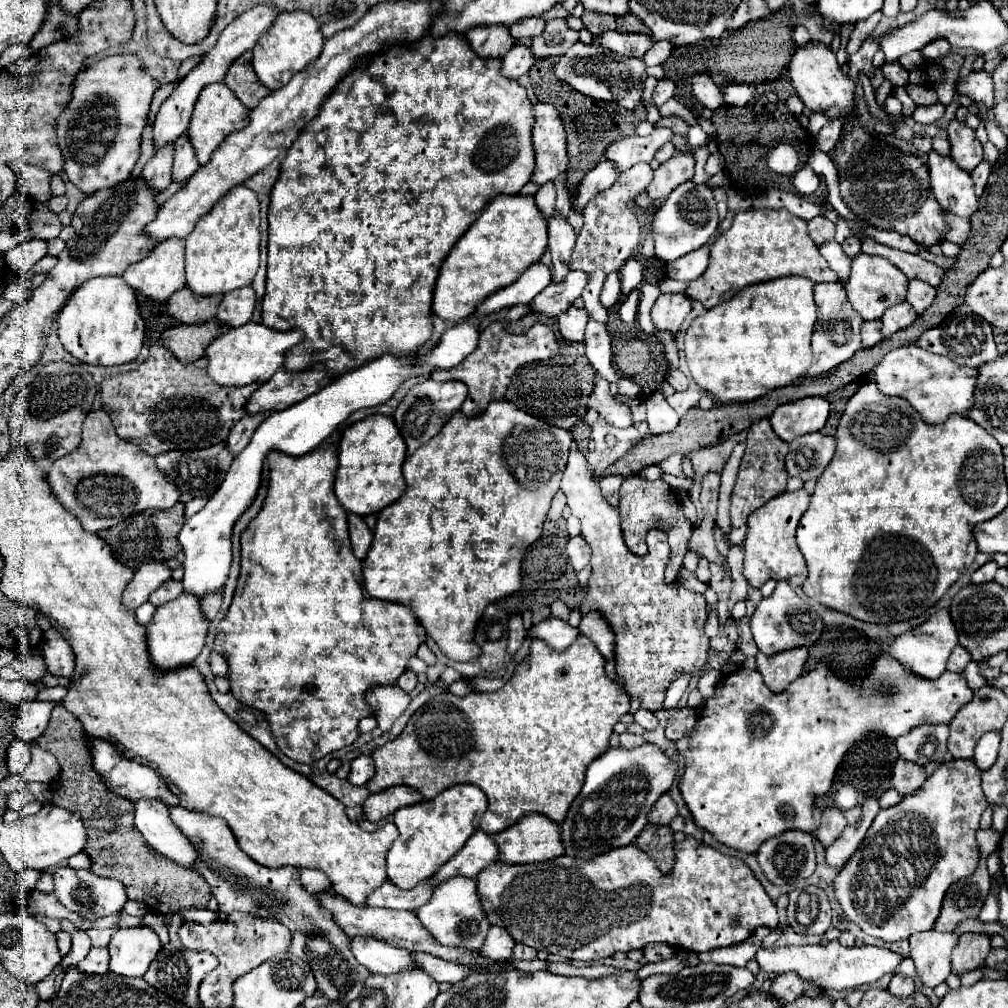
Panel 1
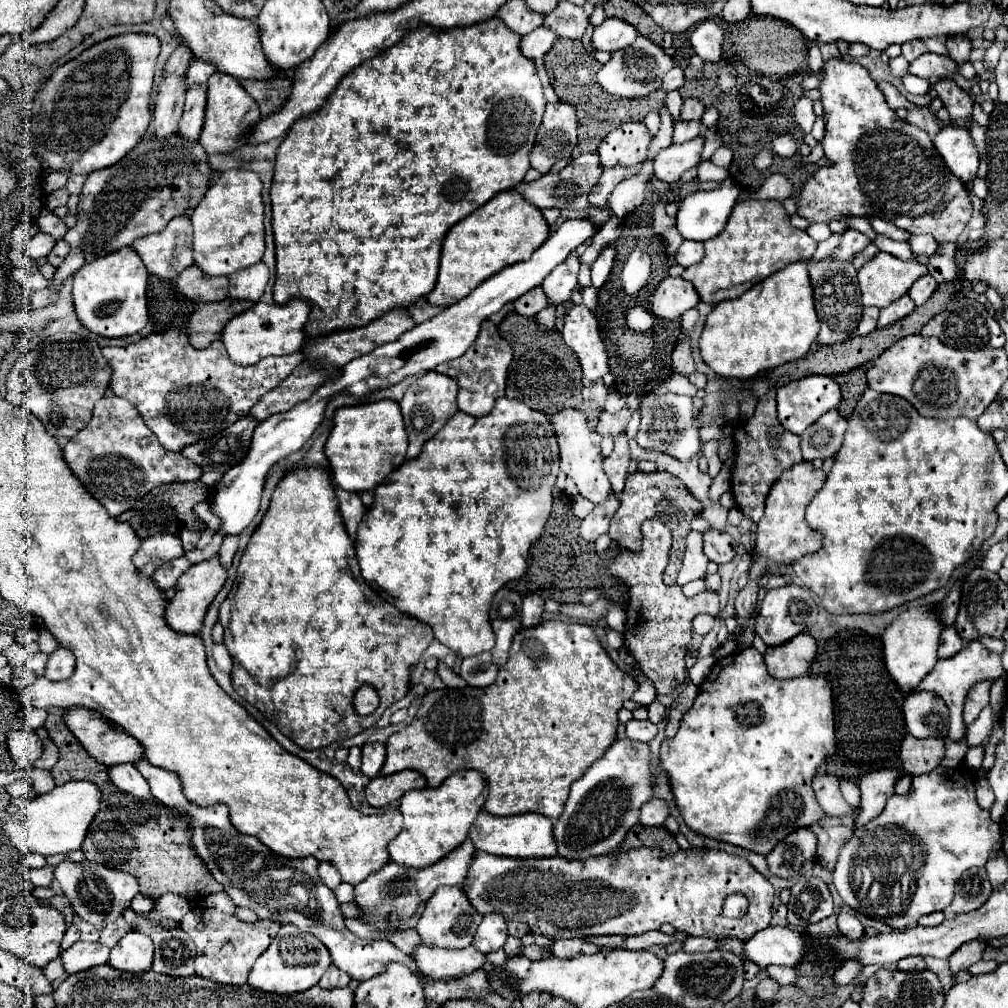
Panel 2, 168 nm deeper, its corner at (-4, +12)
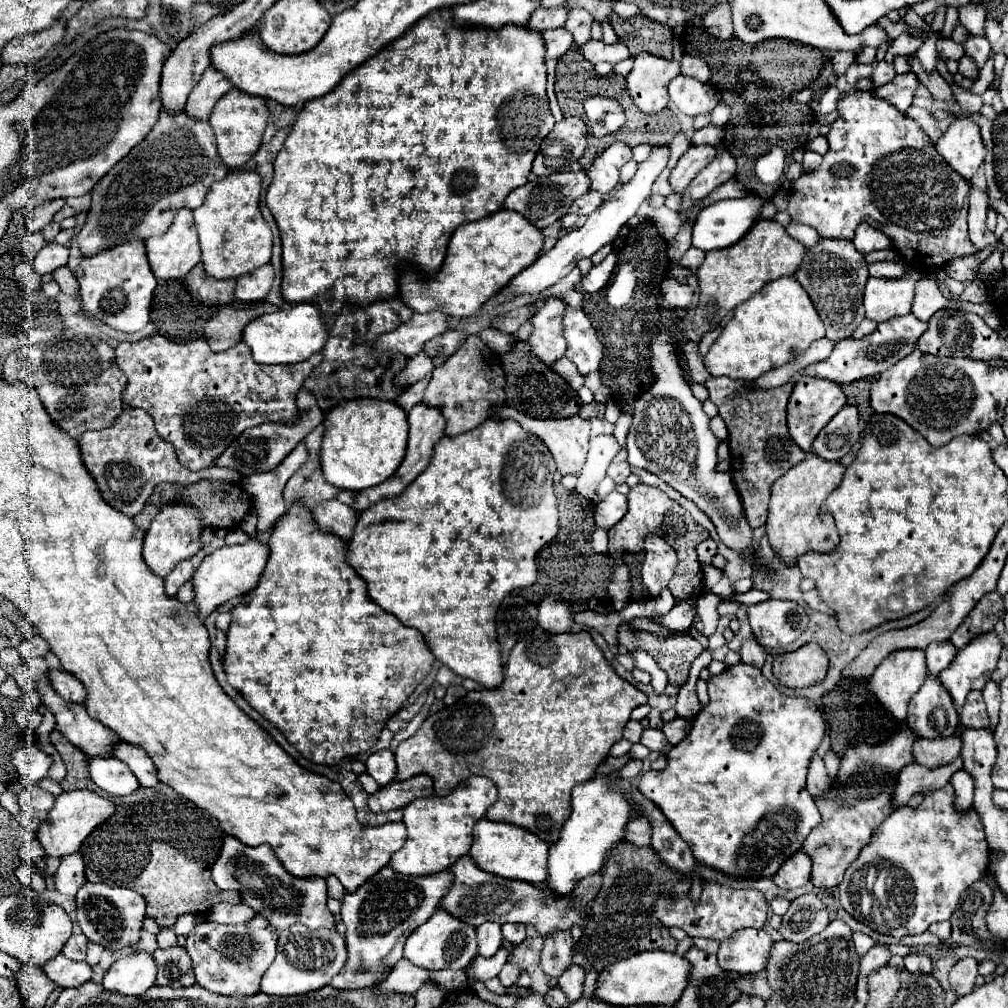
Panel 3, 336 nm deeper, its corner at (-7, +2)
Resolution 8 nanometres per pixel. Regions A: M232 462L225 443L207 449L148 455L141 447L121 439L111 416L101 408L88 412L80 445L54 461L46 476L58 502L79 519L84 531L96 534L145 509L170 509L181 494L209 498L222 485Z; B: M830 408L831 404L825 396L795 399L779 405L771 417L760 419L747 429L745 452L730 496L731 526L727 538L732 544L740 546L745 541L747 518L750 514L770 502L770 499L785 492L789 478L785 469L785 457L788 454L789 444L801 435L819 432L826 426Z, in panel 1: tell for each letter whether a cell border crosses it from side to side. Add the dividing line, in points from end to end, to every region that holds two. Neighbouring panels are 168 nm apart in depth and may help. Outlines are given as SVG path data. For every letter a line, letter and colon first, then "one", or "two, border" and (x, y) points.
A: two, border (154, 456), (156, 467), (175, 486), (180, 494)
B: two, border (769, 418), (771, 429), (788, 444)

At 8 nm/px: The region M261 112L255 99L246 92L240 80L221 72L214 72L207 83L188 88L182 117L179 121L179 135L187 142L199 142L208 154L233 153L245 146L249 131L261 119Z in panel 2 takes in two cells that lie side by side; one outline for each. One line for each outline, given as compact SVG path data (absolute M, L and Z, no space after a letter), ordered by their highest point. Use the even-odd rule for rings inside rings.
M214 72L207 81L207 104L205 122L200 133L199 143L208 154L233 153L245 146L249 131L261 119L261 112L255 99L246 92L240 80L221 72Z
M207 83L188 88L182 117L179 121L179 135L187 142L199 142L205 122L207 104Z

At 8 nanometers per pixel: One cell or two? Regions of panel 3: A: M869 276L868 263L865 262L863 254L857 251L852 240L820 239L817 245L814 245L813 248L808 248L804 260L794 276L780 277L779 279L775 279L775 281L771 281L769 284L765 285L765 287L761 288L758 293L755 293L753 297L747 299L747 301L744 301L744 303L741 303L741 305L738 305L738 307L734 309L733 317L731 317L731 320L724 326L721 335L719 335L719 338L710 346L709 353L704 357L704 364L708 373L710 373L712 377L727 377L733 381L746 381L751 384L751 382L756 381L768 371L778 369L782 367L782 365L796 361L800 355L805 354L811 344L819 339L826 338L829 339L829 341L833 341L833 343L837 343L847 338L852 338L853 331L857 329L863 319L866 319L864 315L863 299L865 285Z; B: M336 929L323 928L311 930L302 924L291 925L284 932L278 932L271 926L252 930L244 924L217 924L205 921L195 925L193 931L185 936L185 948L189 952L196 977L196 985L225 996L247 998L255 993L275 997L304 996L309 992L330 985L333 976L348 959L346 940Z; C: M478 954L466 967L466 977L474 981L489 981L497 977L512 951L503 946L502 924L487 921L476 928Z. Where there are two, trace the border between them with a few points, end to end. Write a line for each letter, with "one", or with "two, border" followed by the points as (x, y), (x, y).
A: two, border (794, 275), (808, 294), (816, 310), (823, 325), (824, 337)
B: two, border (280, 932), (277, 937), (274, 959), (260, 979), (260, 991)
C: two, border (502, 945), (491, 956), (478, 954)

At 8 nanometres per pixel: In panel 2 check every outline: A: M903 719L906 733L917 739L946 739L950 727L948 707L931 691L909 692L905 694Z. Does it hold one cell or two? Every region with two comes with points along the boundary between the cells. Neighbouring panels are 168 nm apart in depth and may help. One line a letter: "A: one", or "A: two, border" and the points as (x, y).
A: one

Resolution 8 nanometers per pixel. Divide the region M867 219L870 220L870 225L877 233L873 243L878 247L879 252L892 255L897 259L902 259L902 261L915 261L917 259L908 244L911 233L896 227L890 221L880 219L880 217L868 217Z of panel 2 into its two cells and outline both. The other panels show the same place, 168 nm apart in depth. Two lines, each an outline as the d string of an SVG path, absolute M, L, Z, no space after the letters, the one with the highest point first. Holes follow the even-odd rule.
M868 217L867 219L870 220L870 225L872 225L872 228L876 231L877 235L880 234L896 241L907 242L912 235L911 233L908 233L908 231L896 227L894 223L890 223L890 221L886 221L885 219L880 219L880 217Z
M884 235L875 236L874 245L878 247L879 252L892 255L902 261L915 261L917 257L911 252L911 247L907 241L896 241Z

